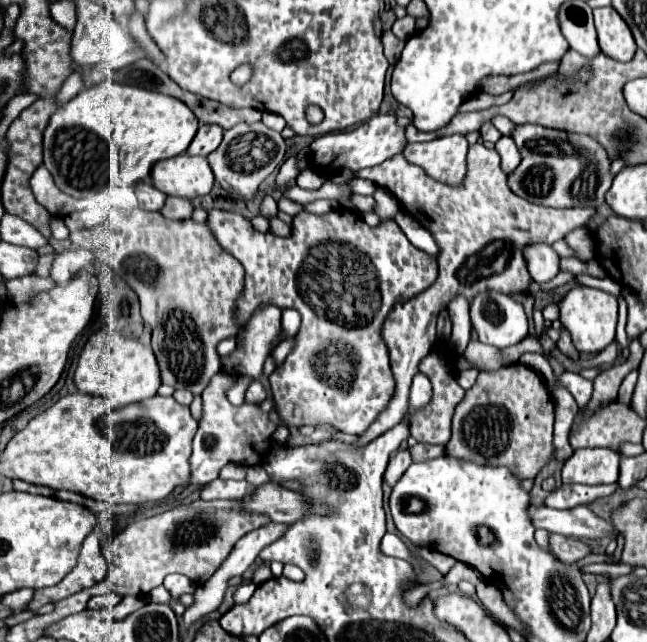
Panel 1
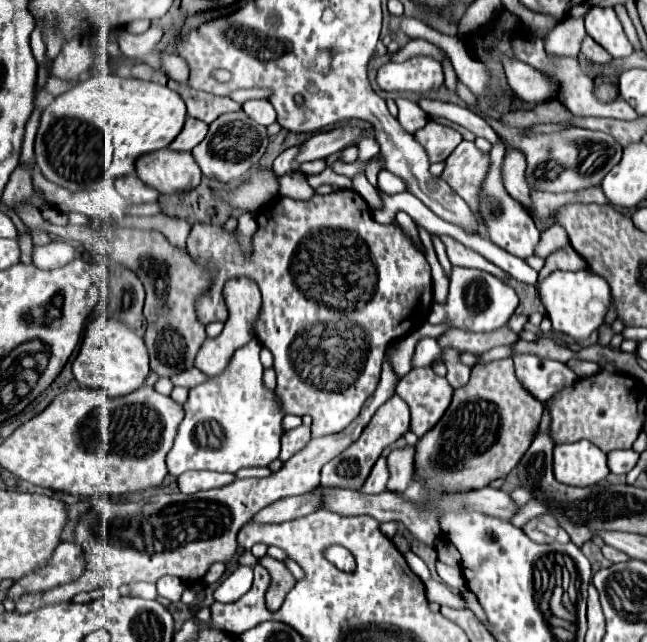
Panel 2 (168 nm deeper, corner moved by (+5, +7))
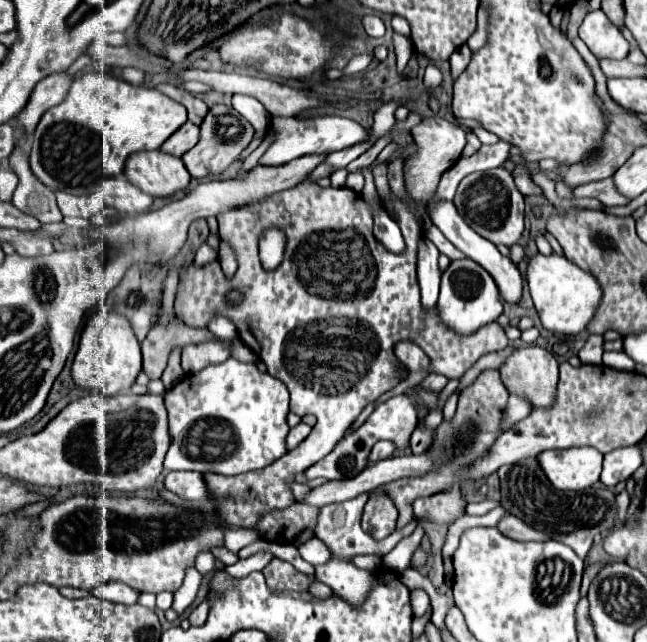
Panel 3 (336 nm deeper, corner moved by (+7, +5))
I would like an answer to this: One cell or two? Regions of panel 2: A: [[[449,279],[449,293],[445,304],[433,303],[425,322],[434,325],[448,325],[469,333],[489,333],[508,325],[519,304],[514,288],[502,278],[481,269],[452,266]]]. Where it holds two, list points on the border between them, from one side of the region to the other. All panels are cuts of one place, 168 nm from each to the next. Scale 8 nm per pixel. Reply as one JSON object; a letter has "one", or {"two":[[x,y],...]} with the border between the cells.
{"A":"one"}

